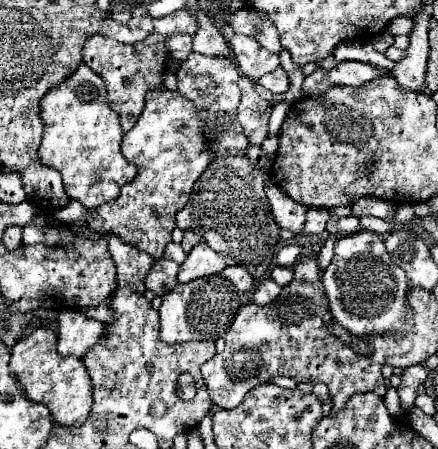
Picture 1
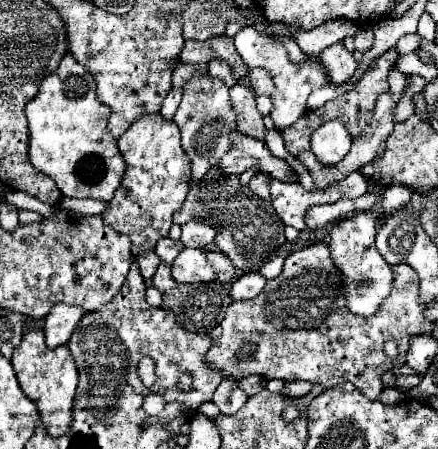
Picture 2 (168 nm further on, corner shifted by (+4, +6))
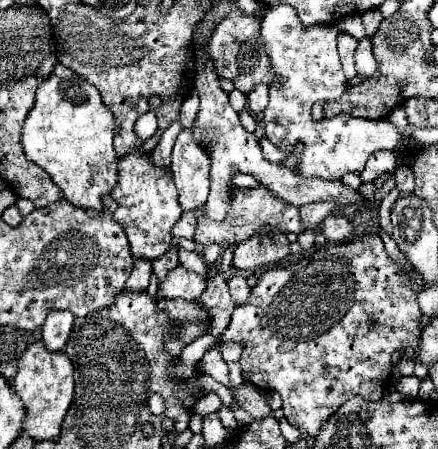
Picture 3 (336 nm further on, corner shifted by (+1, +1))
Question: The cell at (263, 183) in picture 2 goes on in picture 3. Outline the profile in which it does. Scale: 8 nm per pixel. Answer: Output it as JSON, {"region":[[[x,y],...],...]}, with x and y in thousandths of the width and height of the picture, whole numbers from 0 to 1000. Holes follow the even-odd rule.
{"region":[[[600,412],[578,416],[578,421],[532,425],[532,452],[527,452],[518,488],[509,497],[477,492],[468,483],[468,465],[454,465],[450,479],[454,479],[454,497],[450,497],[450,514],[445,514],[445,541],[459,541],[459,546],[477,546],[477,541],[495,541],[505,550],[541,546],[541,541],[568,532],[605,497],[632,506],[646,519],[678,519],[683,523],[683,519],[696,514],[692,488],[683,477],[683,461],[646,452],[646,443],[619,434],[619,425],[610,425],[610,416],[600,416]]]}

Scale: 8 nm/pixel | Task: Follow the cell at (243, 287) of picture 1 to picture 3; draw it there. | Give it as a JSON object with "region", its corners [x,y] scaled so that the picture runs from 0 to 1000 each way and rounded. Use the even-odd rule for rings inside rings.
{"region":[[[470,546],[463,552],[461,570],[473,590],[491,590],[500,577],[505,577],[505,550],[500,546]]]}

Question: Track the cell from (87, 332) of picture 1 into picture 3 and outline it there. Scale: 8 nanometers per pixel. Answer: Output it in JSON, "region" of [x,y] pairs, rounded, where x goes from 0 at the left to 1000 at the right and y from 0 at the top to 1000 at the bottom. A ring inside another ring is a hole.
{"region":[[[116,693],[98,719],[98,764],[107,782],[139,782],[158,755],[167,728],[167,697],[158,693]]]}

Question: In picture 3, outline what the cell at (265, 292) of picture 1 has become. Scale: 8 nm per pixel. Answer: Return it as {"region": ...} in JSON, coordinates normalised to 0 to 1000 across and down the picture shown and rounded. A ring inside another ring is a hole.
{"region":[[[527,617],[523,626],[518,626],[518,635],[523,635],[523,653],[527,653],[527,661],[532,661],[532,670],[541,675],[541,679],[555,679],[555,675],[564,675],[564,666],[568,666],[568,657],[573,657],[573,639],[564,635],[564,626],[559,626],[559,617]]]}

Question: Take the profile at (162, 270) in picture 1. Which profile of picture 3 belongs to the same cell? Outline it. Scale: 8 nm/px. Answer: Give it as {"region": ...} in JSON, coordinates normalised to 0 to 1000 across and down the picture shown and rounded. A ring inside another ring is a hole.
{"region":[[[308,577],[304,604],[285,630],[285,644],[295,648],[331,648],[340,639],[340,621],[345,621],[345,581],[340,577]]]}

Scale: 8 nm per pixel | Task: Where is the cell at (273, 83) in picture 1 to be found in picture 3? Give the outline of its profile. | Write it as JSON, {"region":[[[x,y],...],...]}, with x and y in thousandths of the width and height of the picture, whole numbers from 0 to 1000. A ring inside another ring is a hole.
{"region":[[[587,189],[568,212],[564,212],[564,234],[568,243],[587,256],[610,238],[610,189]]]}

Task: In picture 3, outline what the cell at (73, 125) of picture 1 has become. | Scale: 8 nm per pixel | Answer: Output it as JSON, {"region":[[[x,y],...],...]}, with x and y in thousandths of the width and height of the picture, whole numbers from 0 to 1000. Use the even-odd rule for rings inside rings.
{"region":[[[130,140],[116,171],[84,198],[80,238],[62,252],[48,292],[57,350],[98,372],[148,443],[176,461],[235,470],[235,443],[267,408],[267,341],[258,332],[263,261],[231,229],[226,203],[158,149]]]}

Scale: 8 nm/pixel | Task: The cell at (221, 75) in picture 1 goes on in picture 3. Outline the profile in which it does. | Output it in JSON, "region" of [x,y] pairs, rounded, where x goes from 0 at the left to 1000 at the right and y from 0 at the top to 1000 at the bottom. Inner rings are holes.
{"region":[[[441,283],[418,287],[390,345],[390,381],[418,470],[441,470],[468,457],[477,434],[477,363],[463,323],[445,318]]]}

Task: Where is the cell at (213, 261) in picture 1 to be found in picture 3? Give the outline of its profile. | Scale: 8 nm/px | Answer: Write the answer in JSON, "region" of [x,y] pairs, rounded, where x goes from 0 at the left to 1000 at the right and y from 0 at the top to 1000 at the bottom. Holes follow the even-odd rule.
{"region":[[[409,590],[377,617],[377,626],[363,630],[358,661],[372,661],[372,666],[413,661],[422,670],[445,670],[459,661],[468,639],[473,639],[468,617],[459,617],[454,608],[432,604],[418,590]]]}

